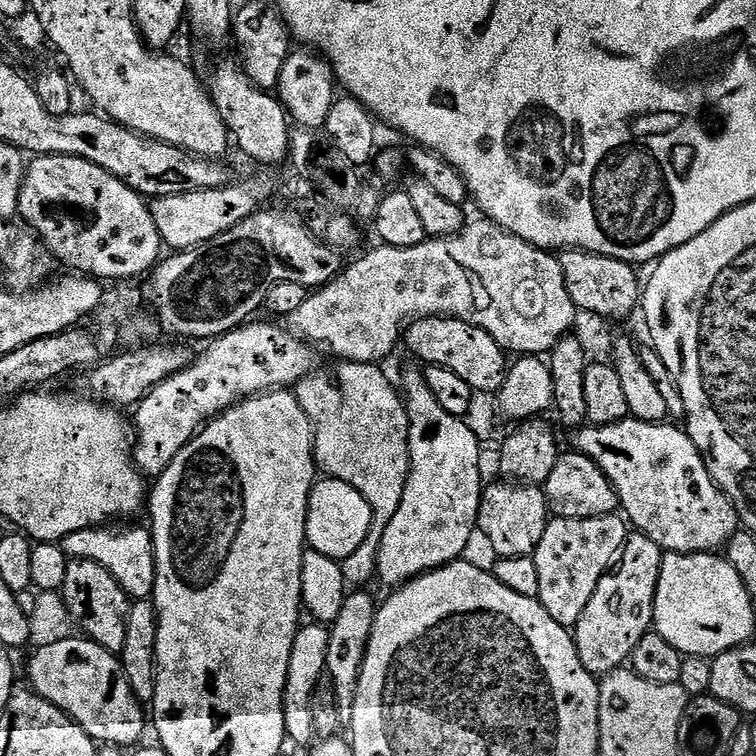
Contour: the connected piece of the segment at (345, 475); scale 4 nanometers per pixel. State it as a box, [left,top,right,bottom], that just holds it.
[294,362,410,586]

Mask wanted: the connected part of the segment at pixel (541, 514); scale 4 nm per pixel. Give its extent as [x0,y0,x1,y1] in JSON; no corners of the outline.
[479,482,550,557]

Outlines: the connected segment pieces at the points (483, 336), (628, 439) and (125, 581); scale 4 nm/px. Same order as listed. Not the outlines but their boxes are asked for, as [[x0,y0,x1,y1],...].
[[402,316,506,394],[571,420,741,553],[61,526,156,599]]

